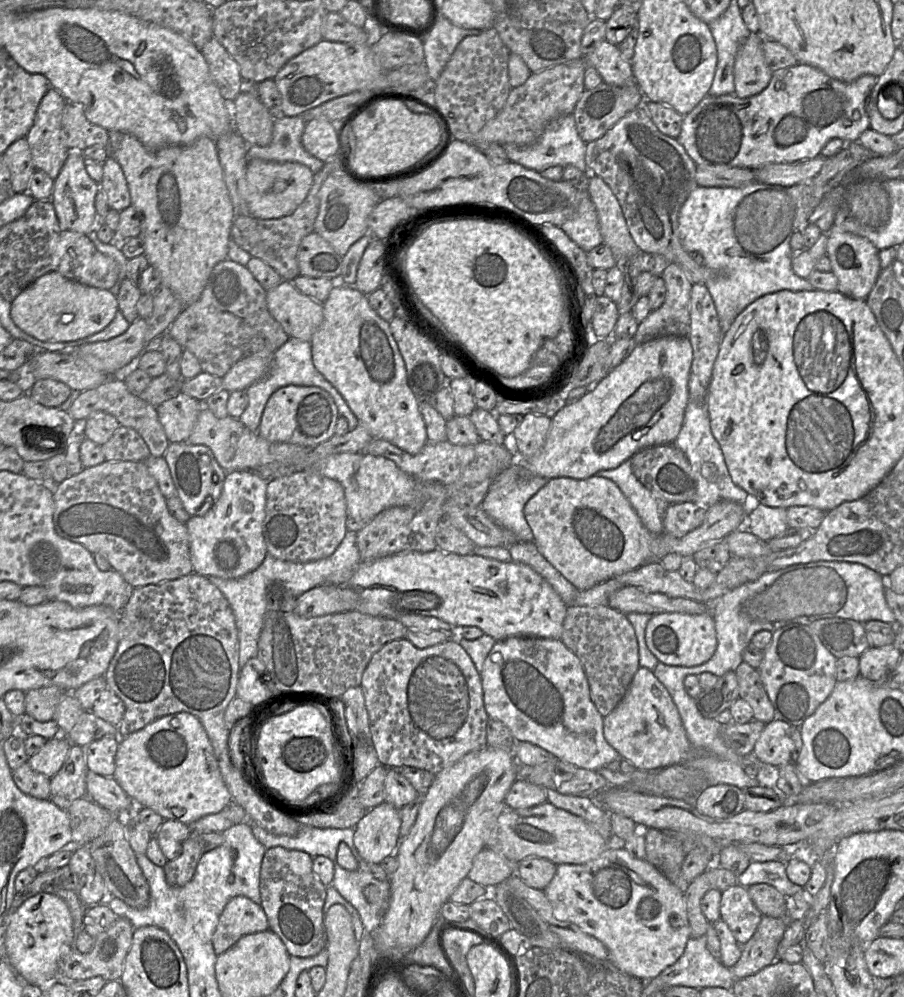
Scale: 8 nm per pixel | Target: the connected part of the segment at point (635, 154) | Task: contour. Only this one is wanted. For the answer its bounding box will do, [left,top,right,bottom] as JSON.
[585,101,714,284]

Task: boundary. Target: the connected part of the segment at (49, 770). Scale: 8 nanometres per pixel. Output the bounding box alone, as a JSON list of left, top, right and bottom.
[27,734,71,778]

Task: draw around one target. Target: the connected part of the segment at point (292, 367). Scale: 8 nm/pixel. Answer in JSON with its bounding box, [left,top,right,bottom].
[238,338,359,432]

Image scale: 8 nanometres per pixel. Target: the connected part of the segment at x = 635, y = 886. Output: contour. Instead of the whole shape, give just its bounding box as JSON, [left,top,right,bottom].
[543,848,690,981]

